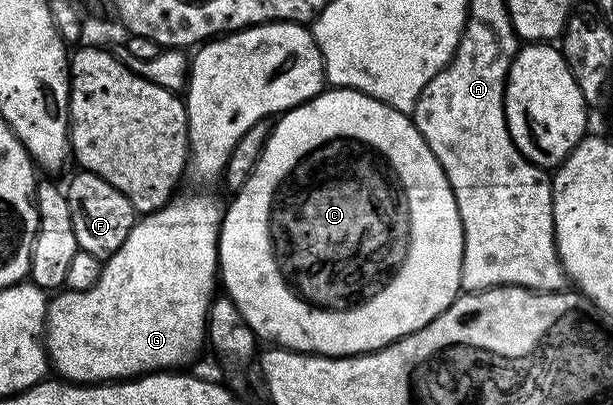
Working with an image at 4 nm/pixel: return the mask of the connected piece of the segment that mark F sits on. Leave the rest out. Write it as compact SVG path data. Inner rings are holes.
M76 172L69 187L66 186L67 202L71 208L73 219L73 235L77 235L77 243L81 253L88 253L100 259L106 259L122 247L125 239L136 232L137 214L133 203L120 195L115 187L106 183L91 172Z

